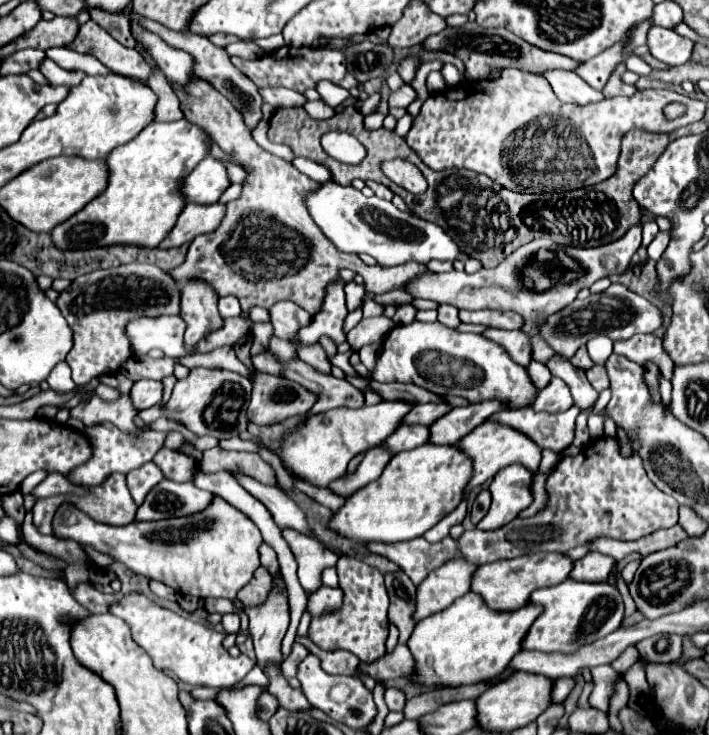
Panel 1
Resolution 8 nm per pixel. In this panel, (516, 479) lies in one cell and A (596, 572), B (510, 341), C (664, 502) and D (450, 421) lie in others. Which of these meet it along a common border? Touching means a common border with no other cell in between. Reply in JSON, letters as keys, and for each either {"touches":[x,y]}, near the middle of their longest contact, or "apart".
{"A":"apart","B":"apart","C":{"touches":[497,528]},"D":"apart"}

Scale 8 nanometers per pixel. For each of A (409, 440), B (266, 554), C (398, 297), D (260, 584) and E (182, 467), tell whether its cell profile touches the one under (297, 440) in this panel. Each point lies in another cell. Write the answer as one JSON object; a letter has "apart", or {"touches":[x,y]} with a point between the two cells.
{"A":{"touches":[391,434]},"B":"apart","C":"apart","D":"apart","E":"apart"}

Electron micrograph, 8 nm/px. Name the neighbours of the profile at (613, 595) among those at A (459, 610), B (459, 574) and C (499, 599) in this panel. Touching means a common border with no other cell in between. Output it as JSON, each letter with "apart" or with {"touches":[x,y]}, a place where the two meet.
{"A":{"touches":[533,622]},"B":"apart","C":{"touches":[546,586]}}

